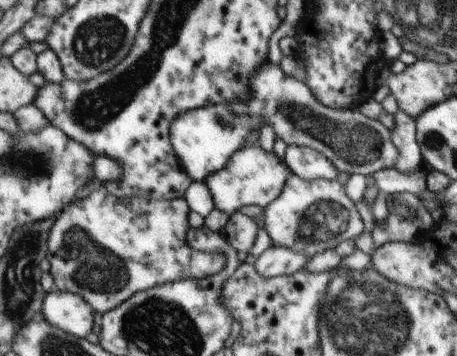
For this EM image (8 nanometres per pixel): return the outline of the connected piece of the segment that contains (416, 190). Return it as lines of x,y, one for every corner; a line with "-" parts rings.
421,159
413,171
403,173
389,168
379,169
371,174
378,190
387,196
395,192
409,192
418,197
426,189
426,175
430,169
431,166

